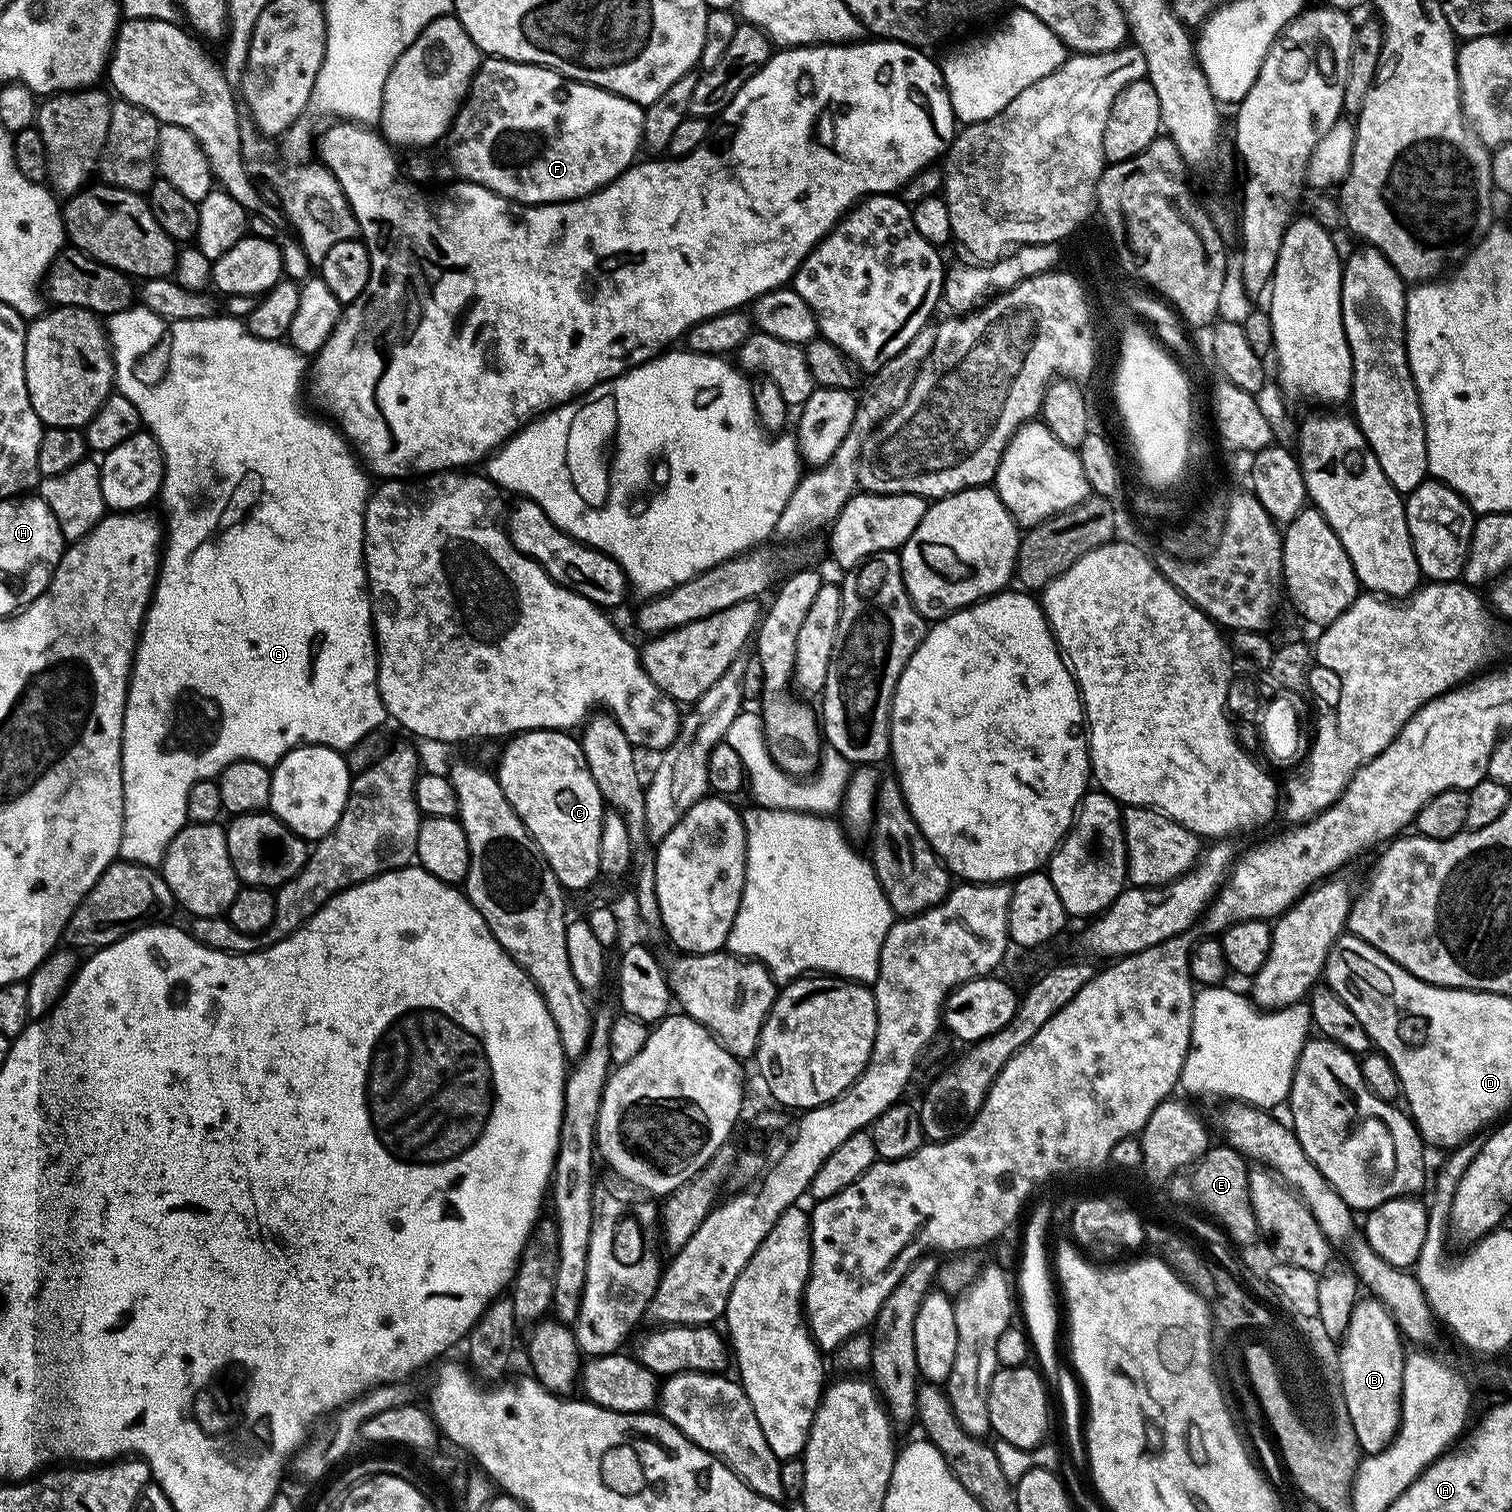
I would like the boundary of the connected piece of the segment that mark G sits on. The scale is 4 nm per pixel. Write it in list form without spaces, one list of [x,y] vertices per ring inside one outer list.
[[[133,306],[107,317],[106,331],[112,350],[115,391],[134,402],[143,427],[151,431],[164,455],[164,483],[159,499],[164,500],[164,512],[168,515],[166,539],[162,544],[152,603],[144,615],[136,654],[132,657],[120,739],[124,837],[120,840],[119,859],[156,868],[163,865],[164,849],[188,820],[186,798],[194,782],[219,777],[222,769],[239,760],[274,766],[291,748],[305,744],[325,744],[328,748],[347,750],[358,742],[358,738],[366,738],[366,734],[377,731],[380,723],[386,720],[384,703],[376,685],[378,649],[364,568],[364,515],[370,495],[370,476],[335,423],[324,418],[315,420],[304,409],[300,392],[302,396],[306,384],[306,360],[291,344],[260,340],[250,334],[243,319],[227,314],[208,316],[204,320],[163,320],[143,306]]]

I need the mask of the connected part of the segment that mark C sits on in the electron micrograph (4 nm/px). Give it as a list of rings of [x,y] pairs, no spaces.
[[[538,728],[534,732],[513,735],[505,744],[508,745],[500,756],[500,769],[495,769],[494,775],[502,786],[510,806],[514,806],[518,818],[522,818],[526,830],[534,838],[550,870],[554,870],[561,888],[571,890],[590,887],[600,876],[598,842],[602,838],[602,818],[606,805],[586,766],[579,739],[564,730]]]

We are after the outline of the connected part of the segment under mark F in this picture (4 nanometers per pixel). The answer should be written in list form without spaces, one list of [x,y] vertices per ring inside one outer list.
[[[484,58],[480,61],[480,69],[477,70],[475,76],[472,78],[472,84],[468,88],[468,94],[464,97],[463,104],[460,105],[460,113],[456,119],[452,121],[450,129],[450,141],[452,140],[452,157],[451,163],[454,165],[457,173],[461,172],[463,179],[469,184],[480,184],[484,188],[489,188],[491,192],[496,192],[500,196],[504,196],[507,200],[513,201],[518,204],[562,204],[565,200],[578,200],[581,196],[589,196],[591,192],[596,192],[598,189],[603,188],[605,184],[612,183],[625,172],[627,168],[631,168],[634,161],[637,159],[636,151],[642,148],[642,141],[644,139],[644,108],[639,104],[635,104],[633,100],[622,98],[613,92],[607,92],[605,88],[599,88],[593,84],[583,84],[577,80],[571,80],[568,76],[563,76],[562,73],[556,72],[553,68],[543,68],[537,64],[523,64],[522,62],[514,62],[513,60],[498,60],[495,58]]]

